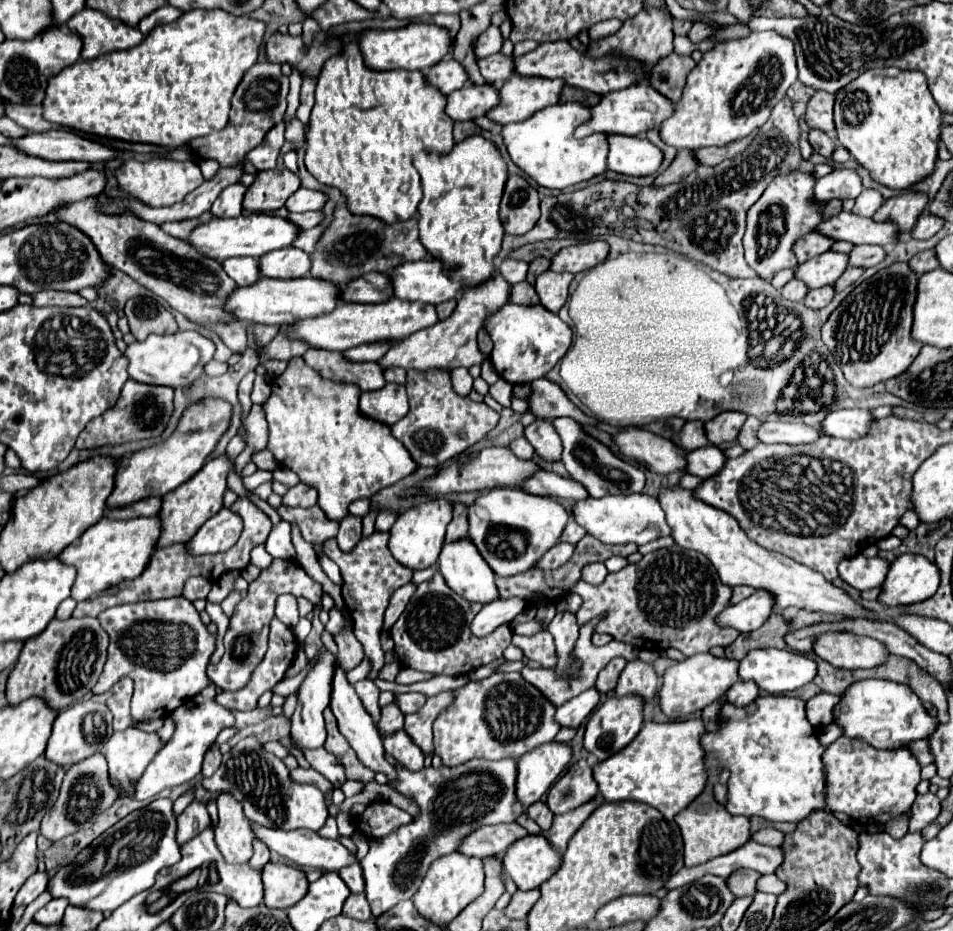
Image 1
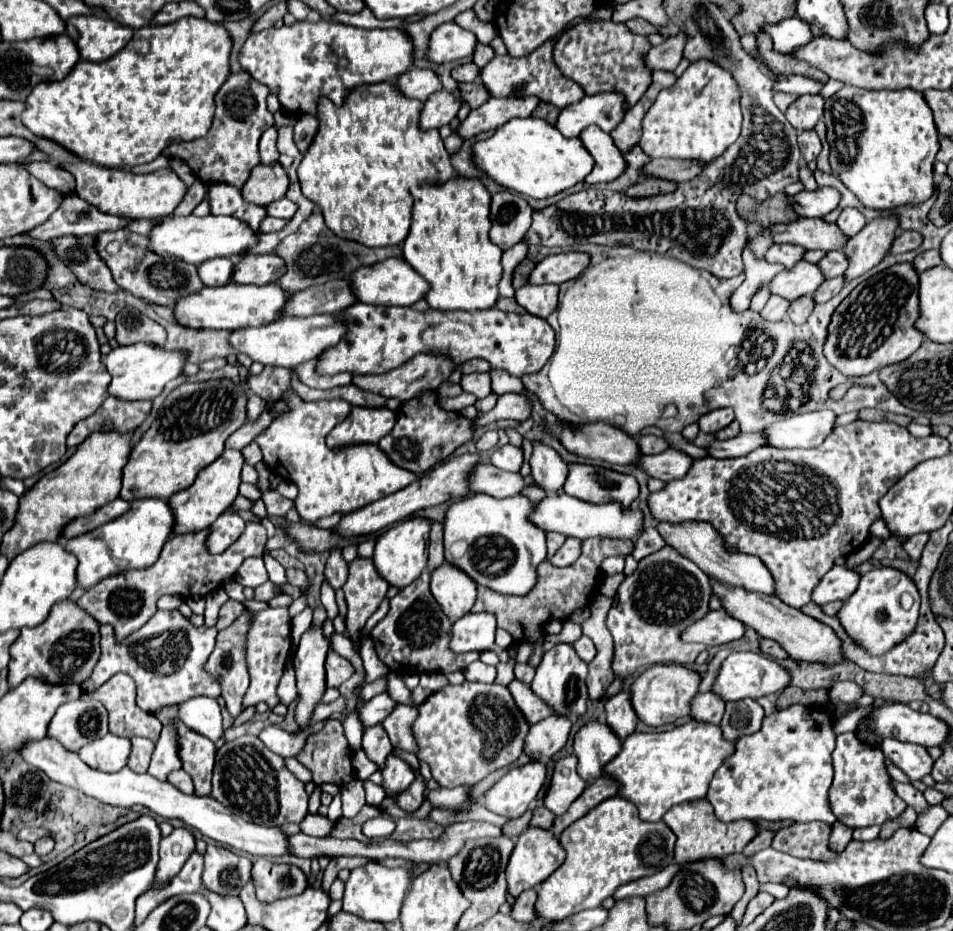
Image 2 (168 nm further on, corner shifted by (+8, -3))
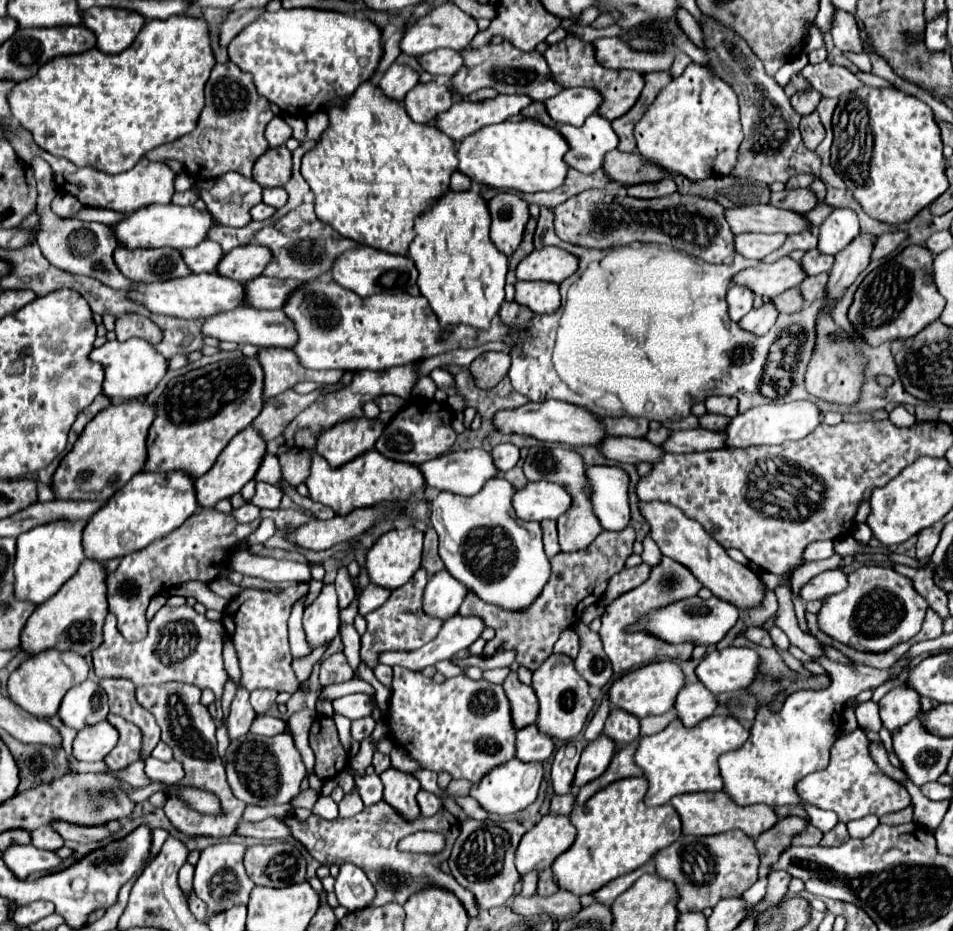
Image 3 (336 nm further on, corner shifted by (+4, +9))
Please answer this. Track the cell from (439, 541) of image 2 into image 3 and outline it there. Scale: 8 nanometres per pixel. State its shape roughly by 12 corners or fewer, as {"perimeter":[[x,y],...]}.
{"perimeter":[[432,527],[424,531],[422,567],[428,577],[444,569],[438,555],[438,537]]}

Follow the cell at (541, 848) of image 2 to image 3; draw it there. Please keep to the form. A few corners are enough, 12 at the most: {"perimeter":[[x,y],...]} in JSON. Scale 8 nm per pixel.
{"perimeter":[[544,815],[520,841],[520,875],[548,869],[576,839],[564,815]]}

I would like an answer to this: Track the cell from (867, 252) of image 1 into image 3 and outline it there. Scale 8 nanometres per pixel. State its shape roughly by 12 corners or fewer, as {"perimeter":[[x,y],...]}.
{"perimeter":[[812,249],[802,257],[804,273],[818,275],[832,269],[834,257]]}

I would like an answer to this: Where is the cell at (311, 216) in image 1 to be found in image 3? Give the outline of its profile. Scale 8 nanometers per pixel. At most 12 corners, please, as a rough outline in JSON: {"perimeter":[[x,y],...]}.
{"perimeter":[[258,203],[250,215],[254,221],[266,221],[276,209]]}

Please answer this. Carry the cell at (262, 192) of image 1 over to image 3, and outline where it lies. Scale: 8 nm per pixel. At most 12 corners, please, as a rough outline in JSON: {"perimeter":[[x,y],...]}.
{"perimeter":[[286,145],[268,149],[254,165],[254,181],[282,187],[292,173]]}

